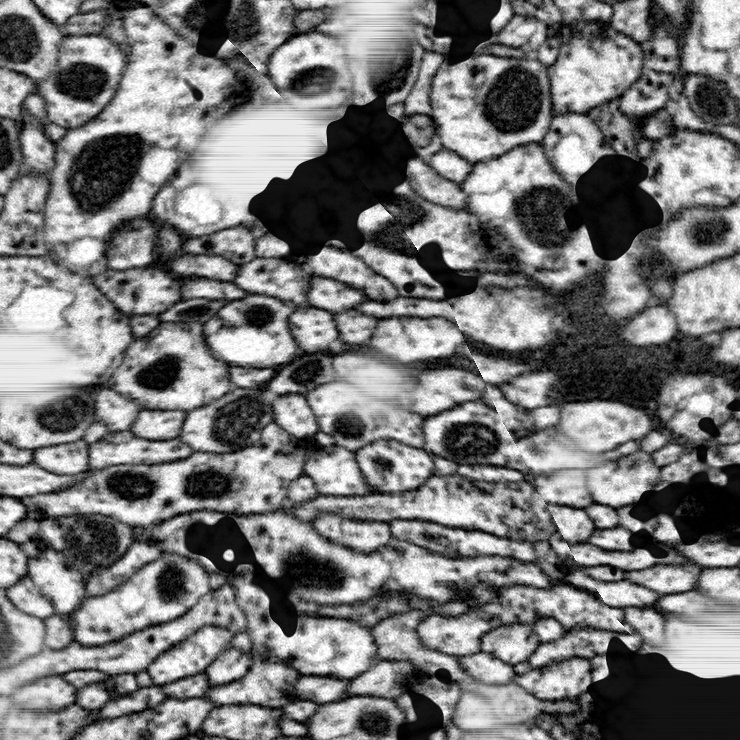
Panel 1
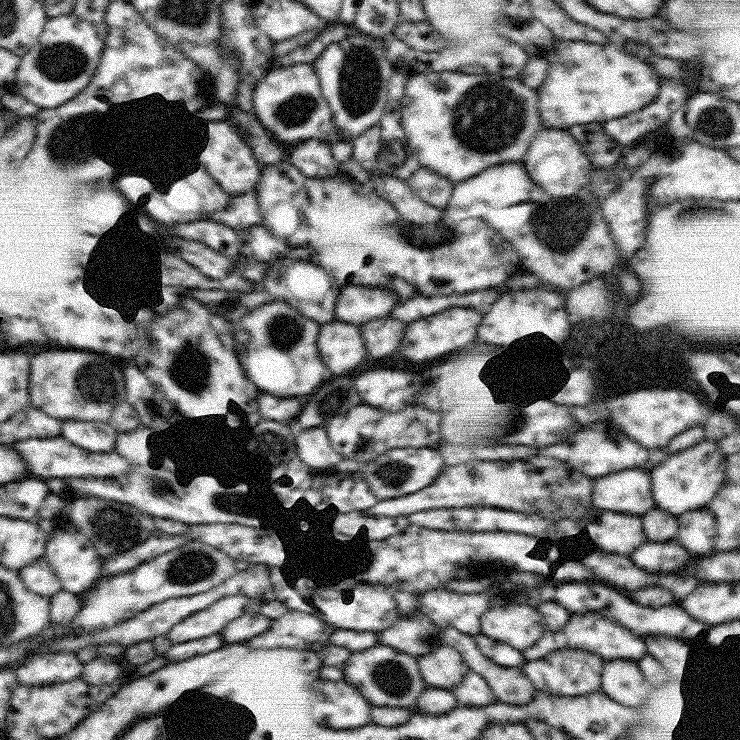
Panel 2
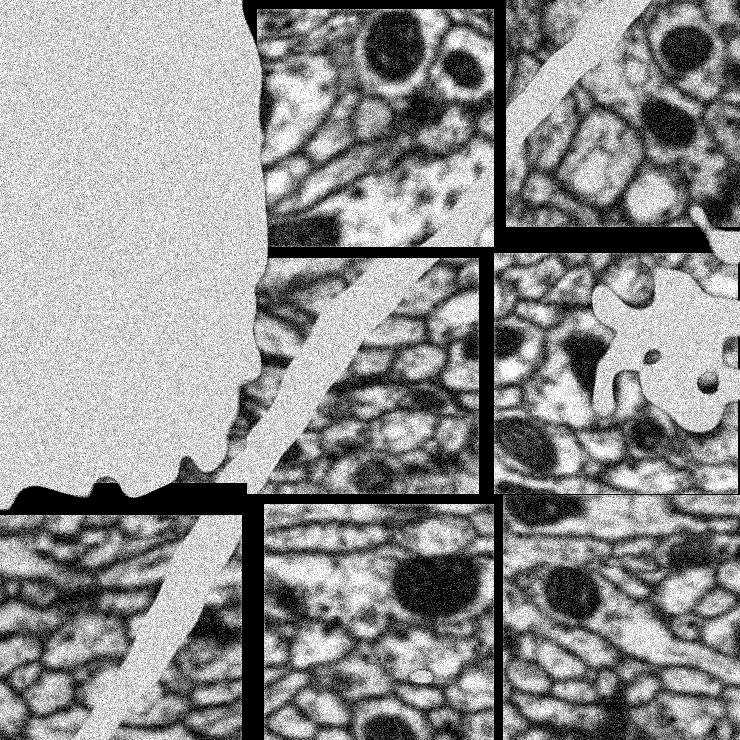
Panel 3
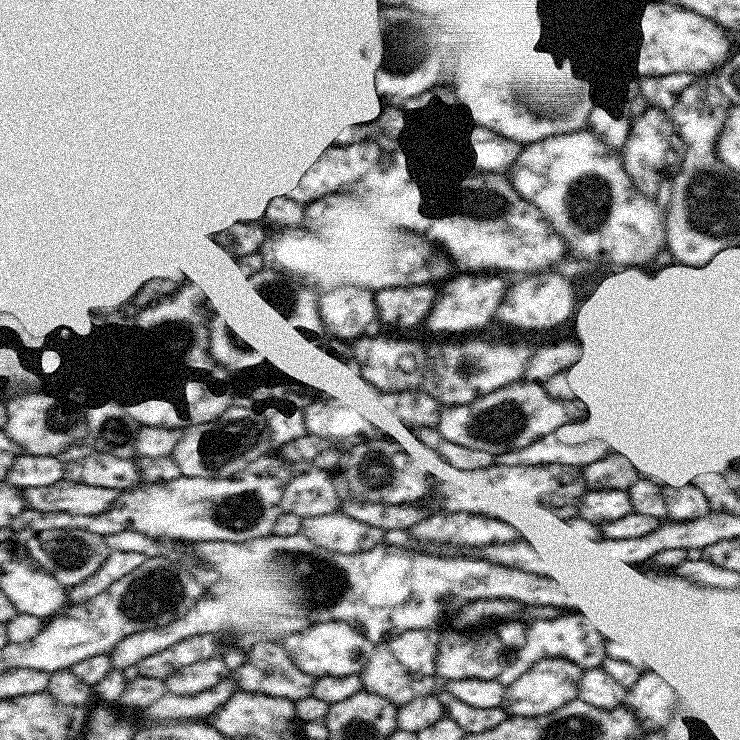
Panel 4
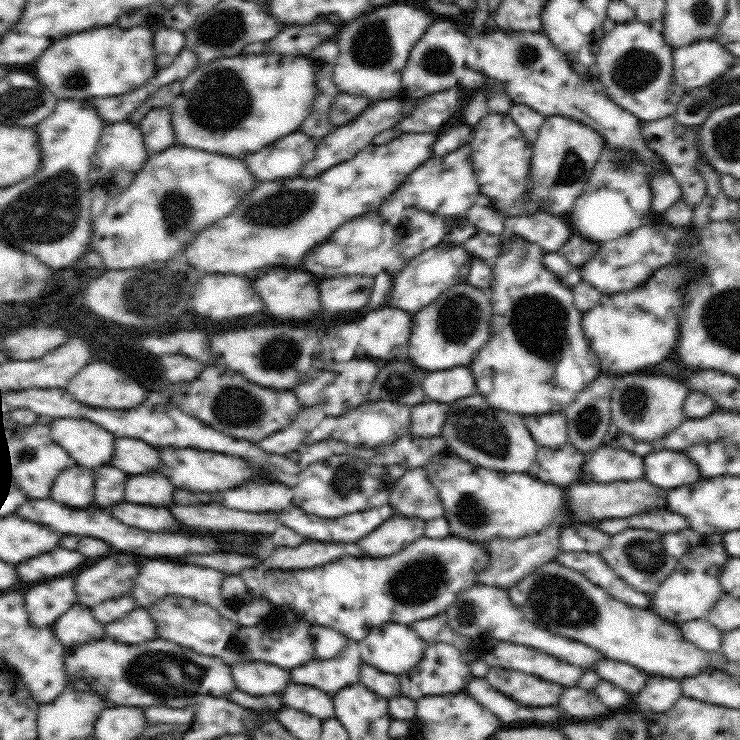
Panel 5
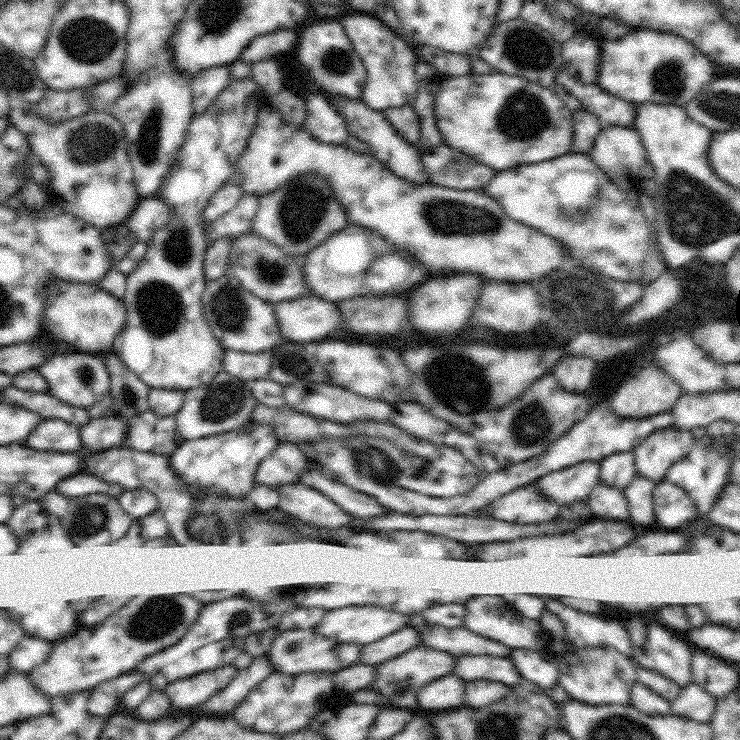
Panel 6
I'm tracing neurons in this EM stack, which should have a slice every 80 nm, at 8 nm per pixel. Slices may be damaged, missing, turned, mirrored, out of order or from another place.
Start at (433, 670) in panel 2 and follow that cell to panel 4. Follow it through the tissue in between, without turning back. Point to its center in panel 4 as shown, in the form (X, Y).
(421, 712)

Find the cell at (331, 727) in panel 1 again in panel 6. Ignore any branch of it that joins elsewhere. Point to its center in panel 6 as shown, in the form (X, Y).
(402, 677)

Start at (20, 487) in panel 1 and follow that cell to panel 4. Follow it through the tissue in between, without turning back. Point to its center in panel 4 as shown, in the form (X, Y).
(66, 496)

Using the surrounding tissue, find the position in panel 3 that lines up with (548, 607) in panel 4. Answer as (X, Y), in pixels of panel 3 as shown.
(115, 592)

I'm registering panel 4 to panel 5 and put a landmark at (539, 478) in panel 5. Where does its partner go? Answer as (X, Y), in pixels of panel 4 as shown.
(173, 482)

